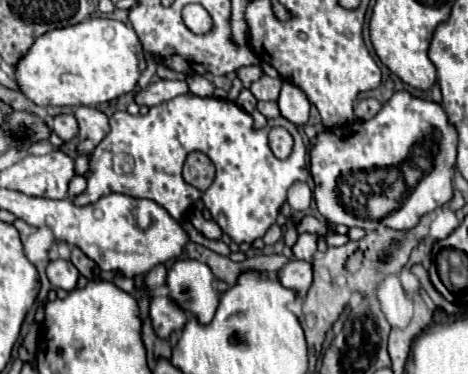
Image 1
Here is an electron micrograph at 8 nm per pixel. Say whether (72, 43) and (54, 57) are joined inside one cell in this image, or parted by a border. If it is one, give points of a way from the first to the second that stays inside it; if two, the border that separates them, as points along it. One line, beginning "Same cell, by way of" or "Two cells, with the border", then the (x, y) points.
Same cell, by way of (62, 50)

